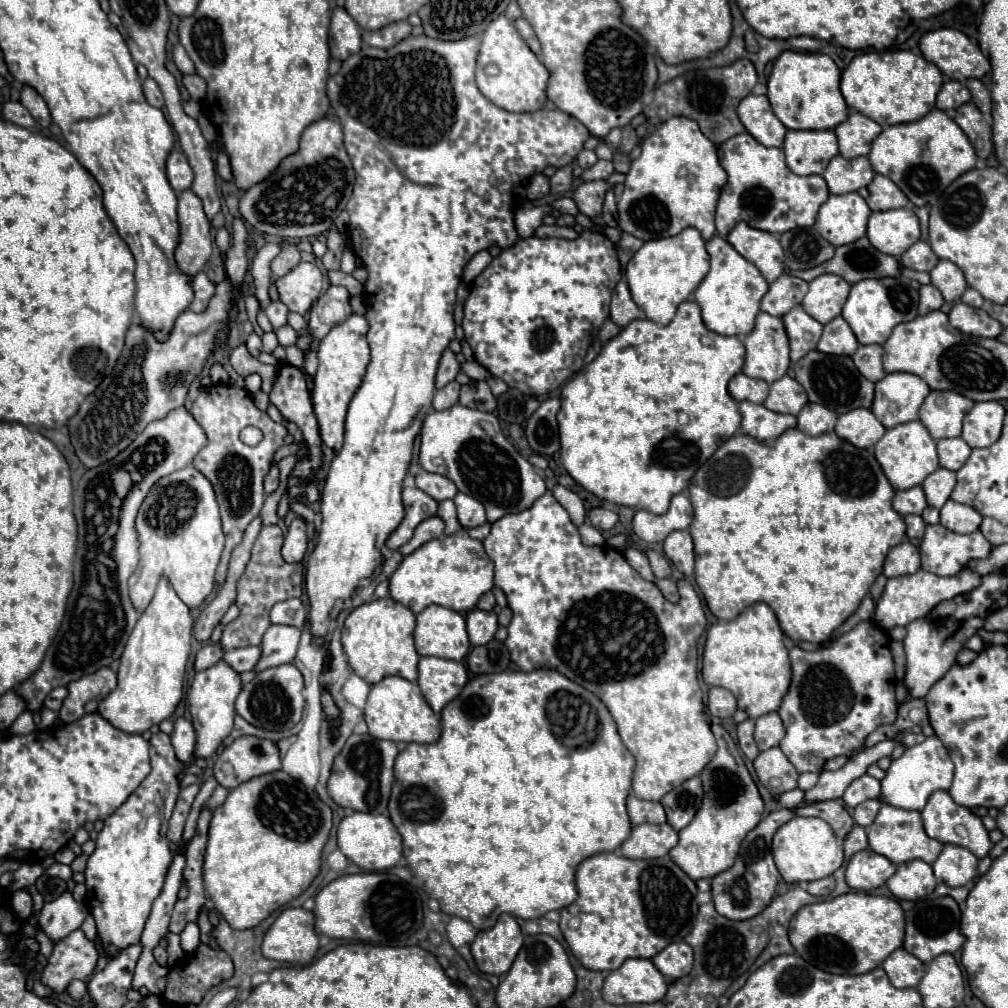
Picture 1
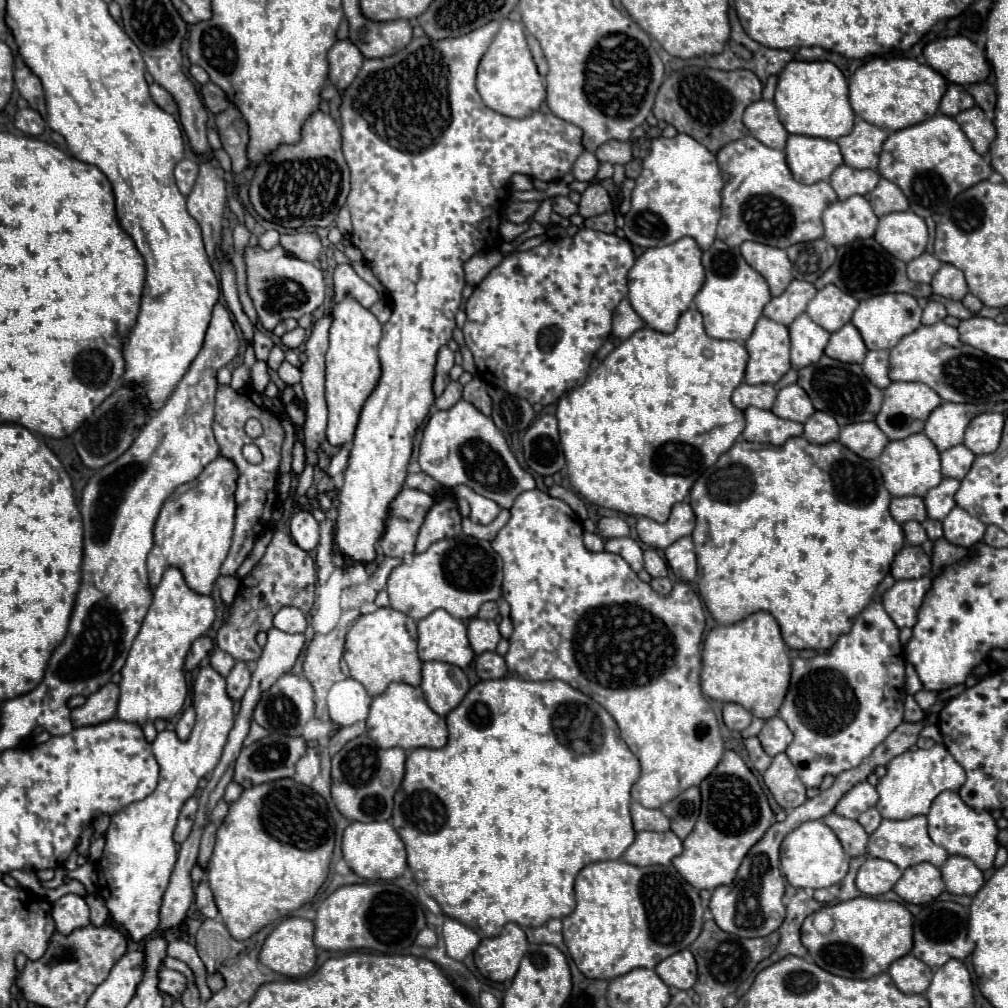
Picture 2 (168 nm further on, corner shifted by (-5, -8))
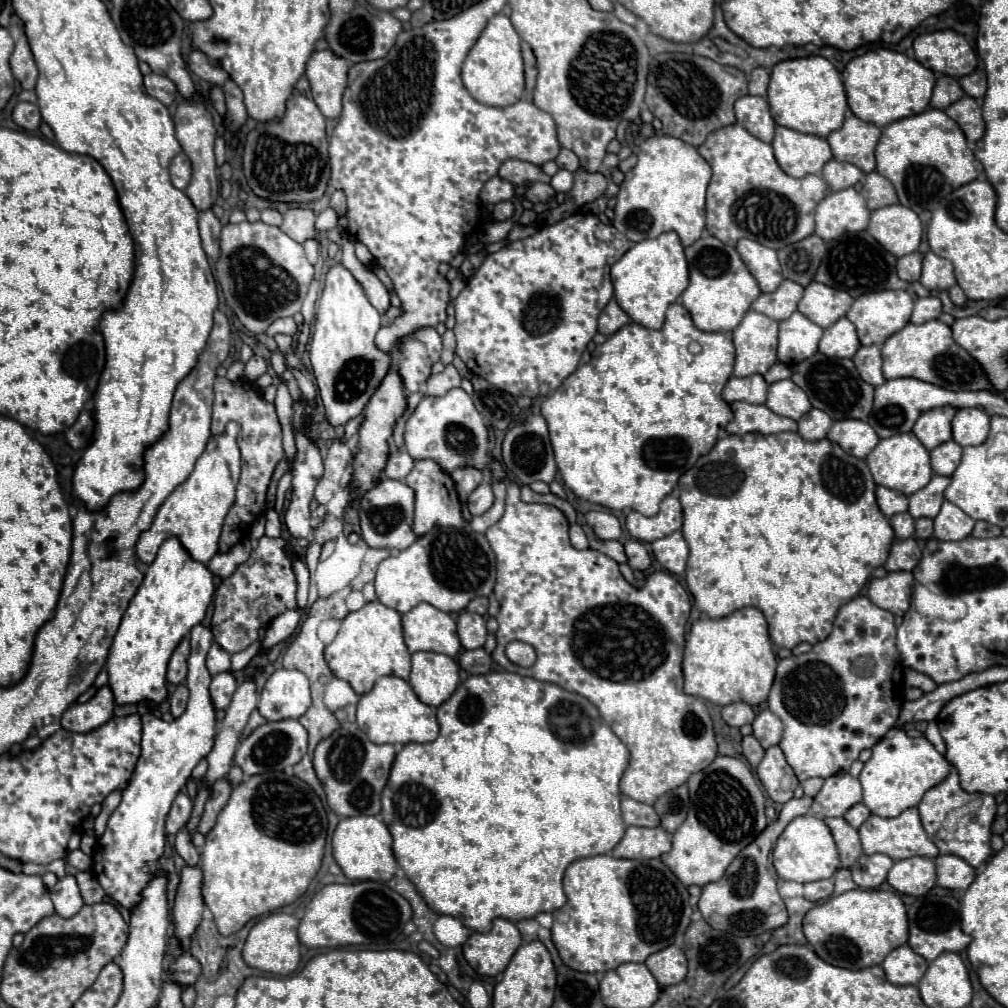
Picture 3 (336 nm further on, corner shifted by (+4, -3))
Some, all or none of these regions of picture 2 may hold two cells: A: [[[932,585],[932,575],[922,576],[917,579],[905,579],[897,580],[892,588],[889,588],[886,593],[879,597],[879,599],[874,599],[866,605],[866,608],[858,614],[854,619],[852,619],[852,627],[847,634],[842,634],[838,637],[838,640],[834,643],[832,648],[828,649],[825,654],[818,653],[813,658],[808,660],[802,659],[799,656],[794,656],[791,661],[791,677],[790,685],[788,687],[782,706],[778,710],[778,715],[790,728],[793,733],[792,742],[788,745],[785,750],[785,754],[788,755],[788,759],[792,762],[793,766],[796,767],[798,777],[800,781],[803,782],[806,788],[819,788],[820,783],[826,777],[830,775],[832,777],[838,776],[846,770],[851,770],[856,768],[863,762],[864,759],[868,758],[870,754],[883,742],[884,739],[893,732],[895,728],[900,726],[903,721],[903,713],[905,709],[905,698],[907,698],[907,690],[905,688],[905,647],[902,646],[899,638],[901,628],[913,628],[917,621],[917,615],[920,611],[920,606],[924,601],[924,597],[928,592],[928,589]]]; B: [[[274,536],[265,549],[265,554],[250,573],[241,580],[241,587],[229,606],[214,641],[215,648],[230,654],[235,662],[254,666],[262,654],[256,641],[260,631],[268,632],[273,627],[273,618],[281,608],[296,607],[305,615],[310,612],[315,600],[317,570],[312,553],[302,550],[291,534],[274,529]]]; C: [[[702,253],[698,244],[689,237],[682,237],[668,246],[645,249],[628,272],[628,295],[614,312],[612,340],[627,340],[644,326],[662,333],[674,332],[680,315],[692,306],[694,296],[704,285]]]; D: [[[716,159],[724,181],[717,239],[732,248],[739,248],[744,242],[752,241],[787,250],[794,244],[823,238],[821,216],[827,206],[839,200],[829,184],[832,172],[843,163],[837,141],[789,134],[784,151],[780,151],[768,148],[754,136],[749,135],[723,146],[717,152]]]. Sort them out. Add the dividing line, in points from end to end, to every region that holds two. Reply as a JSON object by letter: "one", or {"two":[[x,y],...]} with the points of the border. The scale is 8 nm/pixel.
{"A":{"two":[[879,599],[883,609],[899,629]]},"B":"one","C":{"two":[[627,297],[629,304],[641,317],[645,325]]},"D":{"two":[[784,151],[789,172],[798,181],[803,183],[814,183],[821,180],[828,181]]}}

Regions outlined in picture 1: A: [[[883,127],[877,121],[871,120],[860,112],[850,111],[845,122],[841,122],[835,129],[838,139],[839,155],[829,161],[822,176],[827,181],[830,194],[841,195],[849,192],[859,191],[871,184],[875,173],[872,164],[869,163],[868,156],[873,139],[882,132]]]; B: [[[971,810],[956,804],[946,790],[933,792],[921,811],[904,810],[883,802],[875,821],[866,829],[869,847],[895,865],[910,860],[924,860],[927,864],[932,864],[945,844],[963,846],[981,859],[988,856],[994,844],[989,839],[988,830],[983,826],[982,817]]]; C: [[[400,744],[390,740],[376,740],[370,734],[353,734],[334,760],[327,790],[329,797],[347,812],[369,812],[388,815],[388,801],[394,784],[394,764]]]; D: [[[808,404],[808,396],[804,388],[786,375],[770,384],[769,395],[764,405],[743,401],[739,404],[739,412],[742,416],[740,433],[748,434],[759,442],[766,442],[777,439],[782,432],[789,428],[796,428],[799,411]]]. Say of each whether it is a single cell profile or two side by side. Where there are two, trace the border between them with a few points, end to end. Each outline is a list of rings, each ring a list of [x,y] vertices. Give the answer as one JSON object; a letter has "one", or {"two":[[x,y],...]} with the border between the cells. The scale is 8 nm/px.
{"A":{"two":[[839,155],[843,155],[848,159],[859,155],[865,157]]},"B":{"two":[[920,811],[924,831],[930,837],[944,844]]},"C":"one","D":{"two":[[763,405],[772,411],[791,413],[795,417]]}}

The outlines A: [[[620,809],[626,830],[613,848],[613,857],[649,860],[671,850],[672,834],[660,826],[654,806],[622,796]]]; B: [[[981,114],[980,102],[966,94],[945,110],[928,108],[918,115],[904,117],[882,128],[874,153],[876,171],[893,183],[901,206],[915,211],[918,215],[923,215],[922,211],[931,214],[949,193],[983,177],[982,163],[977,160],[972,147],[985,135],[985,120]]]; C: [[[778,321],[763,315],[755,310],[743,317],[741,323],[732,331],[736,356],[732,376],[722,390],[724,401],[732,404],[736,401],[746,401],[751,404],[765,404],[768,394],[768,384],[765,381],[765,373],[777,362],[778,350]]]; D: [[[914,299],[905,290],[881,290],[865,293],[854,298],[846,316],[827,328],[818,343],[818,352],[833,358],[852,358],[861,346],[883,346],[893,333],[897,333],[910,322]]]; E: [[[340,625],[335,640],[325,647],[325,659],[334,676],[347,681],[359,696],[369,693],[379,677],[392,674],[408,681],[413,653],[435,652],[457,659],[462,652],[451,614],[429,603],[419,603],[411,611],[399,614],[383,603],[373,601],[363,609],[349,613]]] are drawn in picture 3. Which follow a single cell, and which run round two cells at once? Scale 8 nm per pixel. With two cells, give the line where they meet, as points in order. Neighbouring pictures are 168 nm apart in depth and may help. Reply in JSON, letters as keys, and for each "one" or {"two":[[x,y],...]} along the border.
{"A":{"two":[[626,826],[643,826],[659,826]]},"B":{"two":[[944,110],[962,130],[965,138],[972,145]]},"C":{"two":[[732,376],[741,377],[756,373],[763,376]]},"D":{"two":[[846,316],[855,327],[855,332],[861,345]]},"E":{"two":[[401,614],[403,640],[406,649],[411,654]]}}

